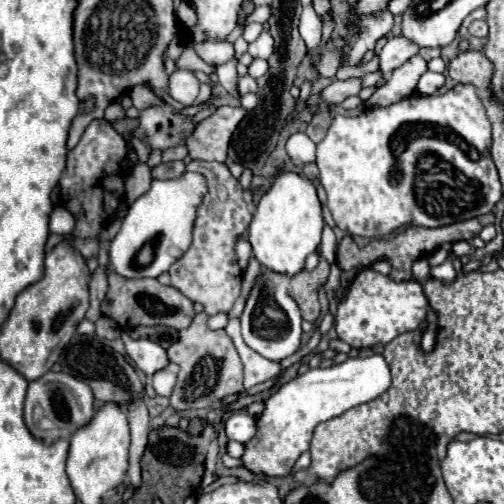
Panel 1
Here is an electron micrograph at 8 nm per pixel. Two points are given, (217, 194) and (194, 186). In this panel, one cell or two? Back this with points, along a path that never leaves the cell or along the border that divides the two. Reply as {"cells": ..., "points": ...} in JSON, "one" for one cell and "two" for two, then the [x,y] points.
{"cells":"two","points":[[193,228],[194,221],[196,220],[197,204],[200,204],[204,198],[207,185],[203,175],[190,173],[186,170]]}

